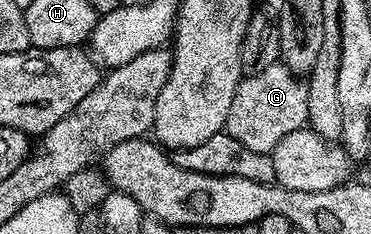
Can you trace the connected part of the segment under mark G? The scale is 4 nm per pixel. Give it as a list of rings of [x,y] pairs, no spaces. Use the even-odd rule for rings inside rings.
[[[283,62],[270,64],[257,74],[241,77],[240,86],[234,92],[234,104],[230,104],[226,133],[238,144],[246,144],[259,154],[271,155],[272,150],[290,132],[298,132],[308,126],[308,87],[297,75],[291,74]]]

